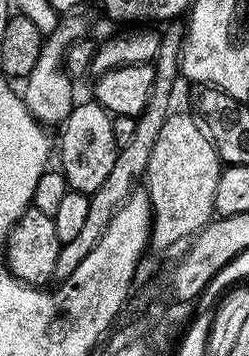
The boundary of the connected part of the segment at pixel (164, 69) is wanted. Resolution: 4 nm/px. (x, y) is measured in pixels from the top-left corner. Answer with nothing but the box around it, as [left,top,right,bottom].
[53,27,182,282]

